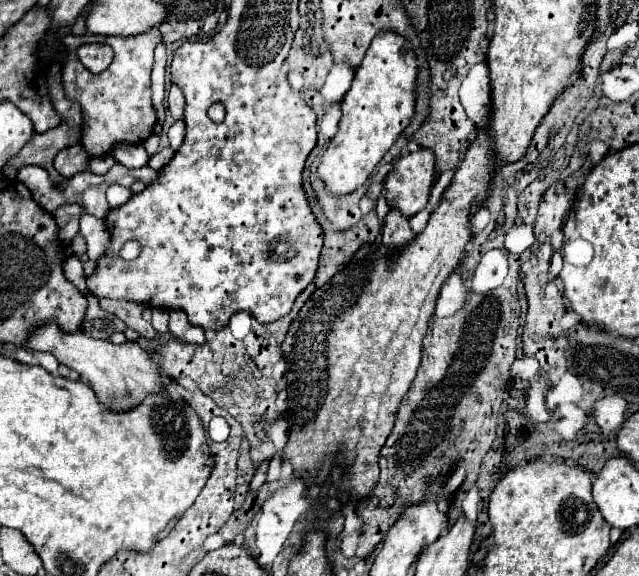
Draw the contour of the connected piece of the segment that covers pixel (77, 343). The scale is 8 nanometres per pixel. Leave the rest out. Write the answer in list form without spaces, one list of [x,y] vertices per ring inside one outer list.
[[[44,323],[30,333],[28,347],[34,351],[52,353],[58,359],[58,363],[76,369],[82,375],[82,379],[86,379],[90,387],[96,391],[100,403],[116,411],[130,409],[136,403],[140,403],[140,399],[144,399],[146,395],[164,391],[160,383],[162,373],[158,371],[156,361],[132,341],[126,341],[122,345],[116,345],[112,341],[96,341],[86,331],[66,333],[60,327],[56,327],[56,323]]]

